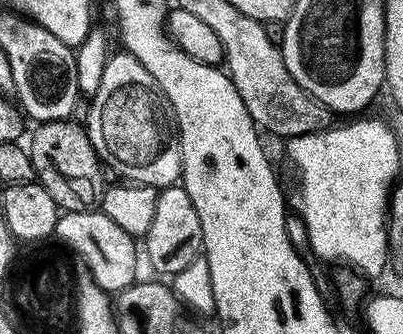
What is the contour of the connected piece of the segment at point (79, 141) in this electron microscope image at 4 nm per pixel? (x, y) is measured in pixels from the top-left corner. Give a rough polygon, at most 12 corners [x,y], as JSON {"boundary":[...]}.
{"boundary":[[40,124],[29,146],[36,180],[65,213],[105,190],[86,128]]}

